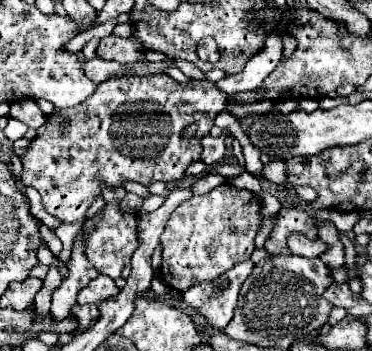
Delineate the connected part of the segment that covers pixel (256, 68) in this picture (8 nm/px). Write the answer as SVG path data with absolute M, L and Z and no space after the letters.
M278 35L268 37L266 45L252 57L252 61L246 61L240 75L238 73L228 75L222 81L218 81L216 87L224 93L254 91L274 71L274 67L278 65L280 59L282 59L282 39Z

